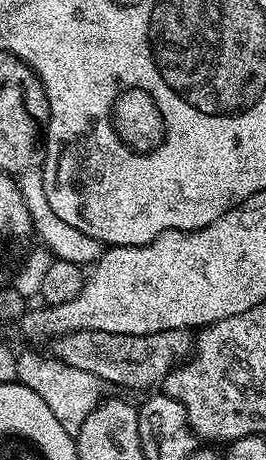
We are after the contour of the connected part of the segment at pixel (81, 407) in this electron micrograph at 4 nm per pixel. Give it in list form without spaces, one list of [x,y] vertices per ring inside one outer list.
[[[21,353],[17,354],[18,362],[18,384],[28,387],[28,391],[36,391],[44,404],[50,408],[52,415],[56,415],[60,427],[71,435],[77,435],[84,419],[104,399],[104,382],[96,375],[88,375],[88,371],[80,371],[76,367],[68,367],[68,363],[58,361],[54,356],[42,353]]]

